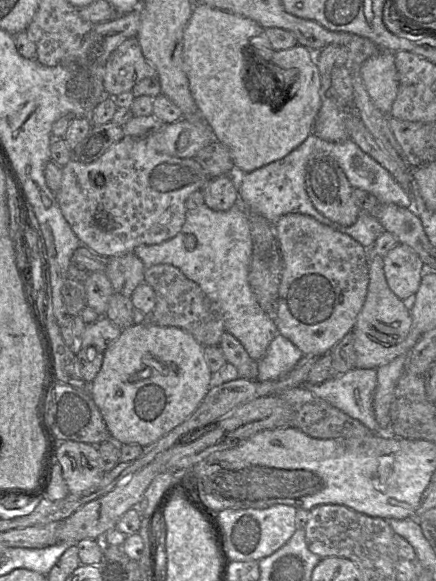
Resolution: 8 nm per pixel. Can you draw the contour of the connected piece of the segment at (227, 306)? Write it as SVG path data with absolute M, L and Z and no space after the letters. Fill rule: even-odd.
M238 194L237 203L227 211L215 211L206 205L187 210L185 222L176 236L160 244L139 245L133 253L145 268L170 264L197 283L220 307L225 330L240 341L252 359L258 361L279 332L275 321L260 307L249 285L253 245L244 206Z

